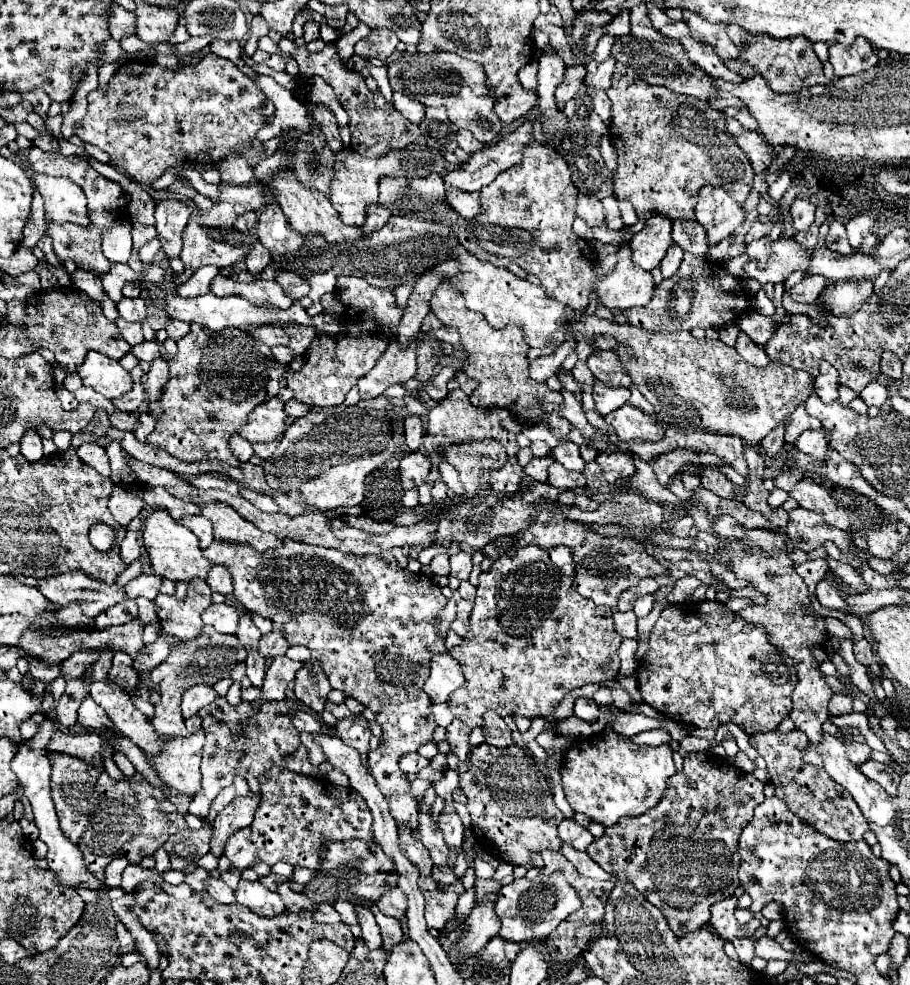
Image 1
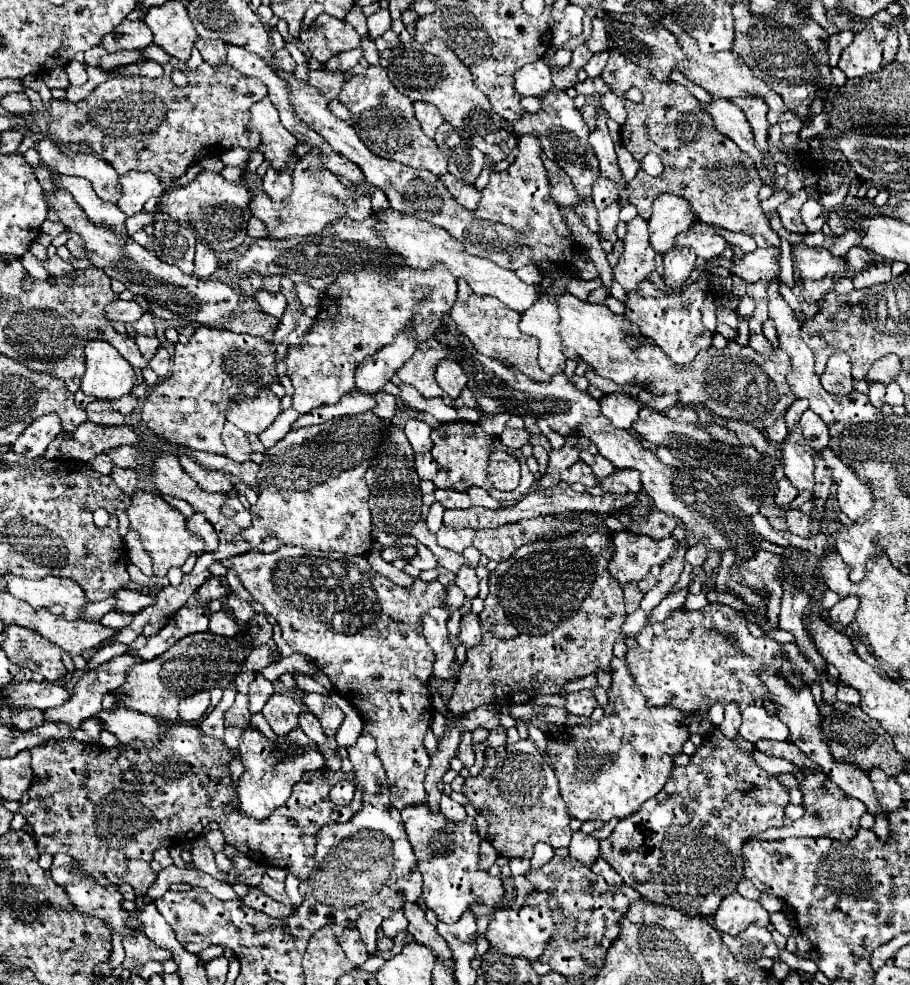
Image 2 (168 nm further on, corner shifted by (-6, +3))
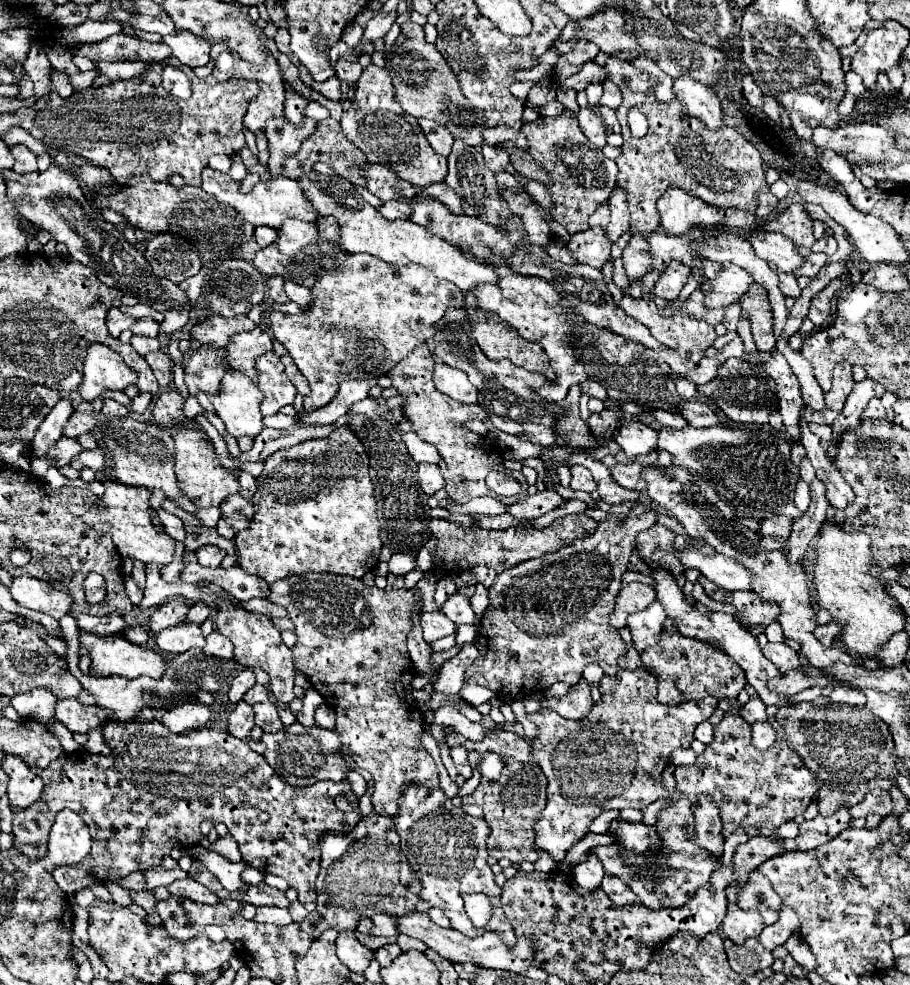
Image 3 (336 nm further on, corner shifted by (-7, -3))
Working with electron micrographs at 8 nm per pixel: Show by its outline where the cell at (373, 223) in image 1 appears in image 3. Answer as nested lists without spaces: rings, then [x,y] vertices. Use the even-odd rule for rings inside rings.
[[[388,201],[381,206],[381,208],[377,208],[379,210],[379,214],[383,214],[385,218],[389,218],[389,220],[409,220],[412,209],[410,205],[406,202],[399,201]]]

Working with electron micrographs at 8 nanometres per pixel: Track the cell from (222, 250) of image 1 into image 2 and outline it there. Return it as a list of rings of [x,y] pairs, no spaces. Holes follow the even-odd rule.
[[[198,242],[196,244],[194,266],[196,266],[194,268],[196,278],[206,278],[206,276],[210,276],[220,266],[220,260],[218,260],[218,256],[204,242]]]

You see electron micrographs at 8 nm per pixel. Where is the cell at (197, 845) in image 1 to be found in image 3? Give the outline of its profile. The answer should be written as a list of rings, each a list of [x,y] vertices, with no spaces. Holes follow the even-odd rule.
[[[229,834],[223,836],[223,838],[219,838],[215,844],[211,844],[209,850],[215,850],[215,852],[223,854],[223,856],[229,858],[229,860],[239,860],[239,858],[241,858],[241,854],[239,854],[239,850],[237,850],[237,842],[235,842],[233,836],[229,836]]]

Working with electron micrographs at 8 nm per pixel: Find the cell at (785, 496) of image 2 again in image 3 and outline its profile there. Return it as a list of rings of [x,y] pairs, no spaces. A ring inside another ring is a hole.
[[[799,480],[799,482],[797,482],[797,490],[795,490],[795,506],[797,506],[801,512],[807,512],[809,502],[811,502],[809,484],[803,482],[803,480]]]

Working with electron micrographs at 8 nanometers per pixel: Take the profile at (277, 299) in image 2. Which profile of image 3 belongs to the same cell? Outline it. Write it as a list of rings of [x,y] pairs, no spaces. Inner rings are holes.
[[[285,220],[279,228],[277,236],[279,250],[283,254],[299,254],[303,250],[309,250],[311,246],[317,246],[317,252],[331,258],[335,270],[323,270],[319,274],[316,283],[310,288],[313,300],[311,306],[302,308],[301,314],[283,314],[283,312],[271,312],[271,328],[273,336],[289,350],[291,358],[295,360],[301,374],[309,380],[311,394],[305,396],[305,408],[301,412],[311,412],[321,406],[327,406],[333,396],[339,390],[339,384],[343,380],[369,380],[385,376],[397,362],[401,362],[417,344],[423,344],[425,340],[435,336],[435,322],[445,314],[447,308],[463,308],[463,294],[457,290],[455,284],[441,280],[433,276],[431,270],[419,268],[419,266],[395,266],[385,264],[383,260],[377,260],[369,254],[349,254],[343,252],[339,244],[319,240],[317,224],[307,224],[301,220]]]

